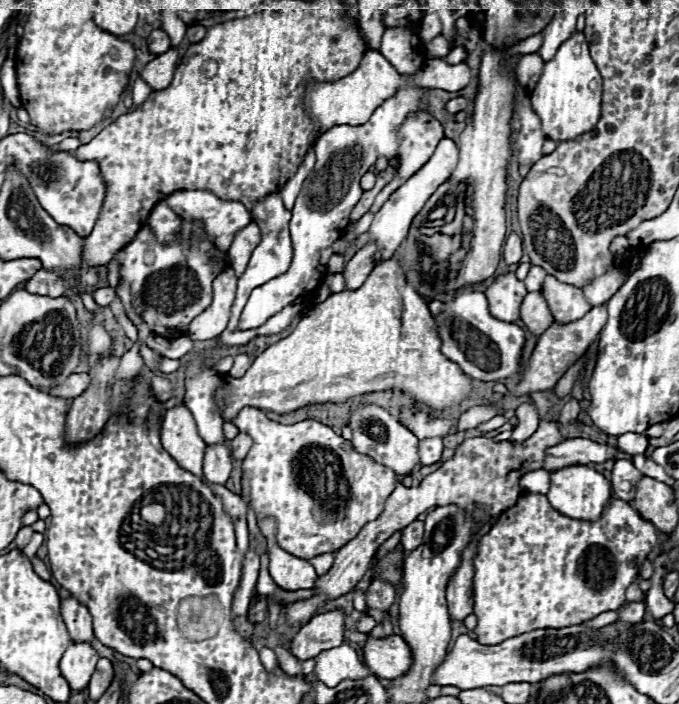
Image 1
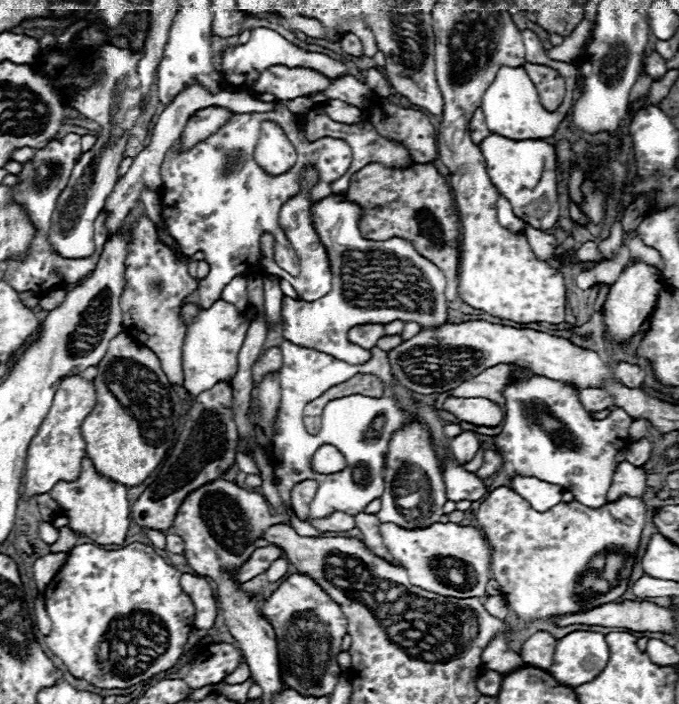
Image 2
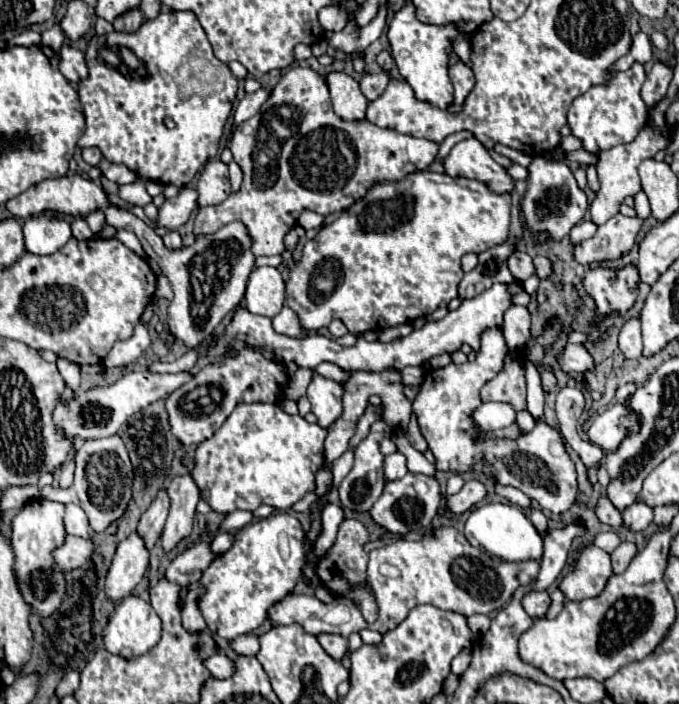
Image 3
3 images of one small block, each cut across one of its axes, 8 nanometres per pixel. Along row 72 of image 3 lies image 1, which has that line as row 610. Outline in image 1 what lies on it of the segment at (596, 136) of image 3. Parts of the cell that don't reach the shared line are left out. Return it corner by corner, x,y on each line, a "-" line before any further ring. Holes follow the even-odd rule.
626,602
618,612
618,618
614,622
626,622
626,624
638,624
638,620
644,618
644,602

